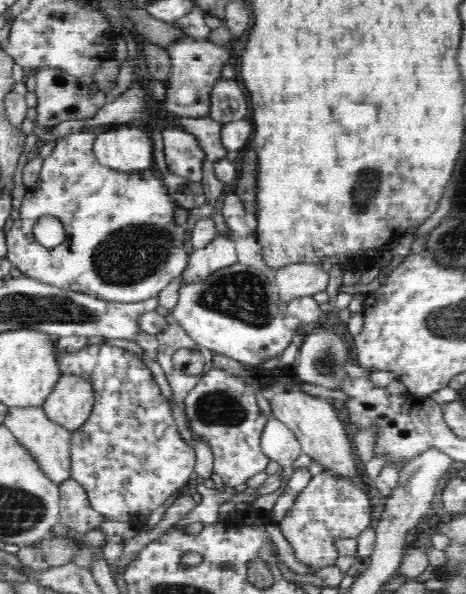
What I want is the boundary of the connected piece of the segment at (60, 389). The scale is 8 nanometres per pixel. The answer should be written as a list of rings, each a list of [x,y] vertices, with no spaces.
[[[63,375],[42,405],[49,420],[72,434],[86,424],[93,406],[93,386],[87,380]]]

